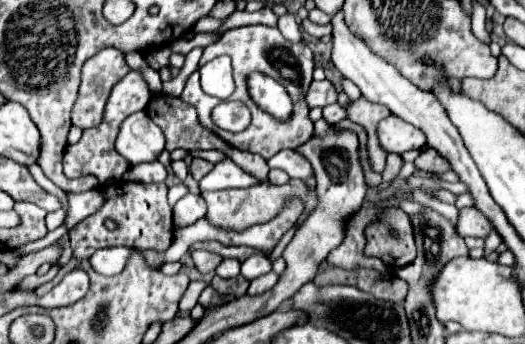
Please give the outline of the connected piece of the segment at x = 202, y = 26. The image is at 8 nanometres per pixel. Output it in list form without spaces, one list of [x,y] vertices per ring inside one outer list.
[[[206,16],[202,19],[200,19],[195,25],[194,25],[194,32],[201,33],[201,32],[212,32],[218,30],[222,24],[227,20],[226,19],[214,19],[212,17]]]

